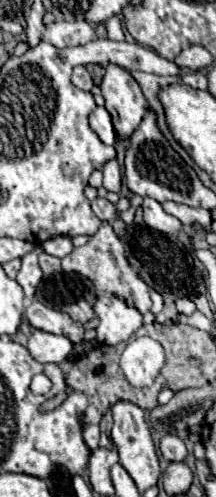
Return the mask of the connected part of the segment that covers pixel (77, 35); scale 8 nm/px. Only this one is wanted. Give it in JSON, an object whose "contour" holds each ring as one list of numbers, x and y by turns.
{"contour":[[56,21,46,25,44,39,50,41,56,47,76,47,92,41,96,35,96,25,94,23,84,23,84,21]]}

